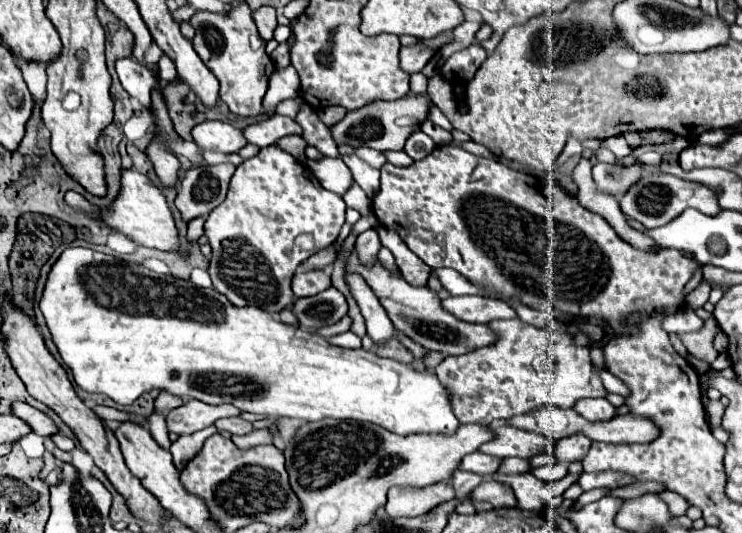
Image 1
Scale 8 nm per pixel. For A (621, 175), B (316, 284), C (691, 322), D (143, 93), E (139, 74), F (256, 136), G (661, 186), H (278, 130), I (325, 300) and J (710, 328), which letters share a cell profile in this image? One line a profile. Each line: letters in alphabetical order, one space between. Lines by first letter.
A
B
C
D E
F H
G
I
J

